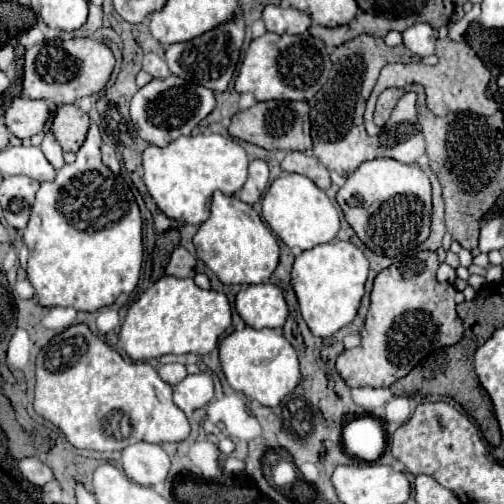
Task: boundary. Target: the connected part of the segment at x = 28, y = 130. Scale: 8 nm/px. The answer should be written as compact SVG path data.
M19 96L13 98L11 106L5 110L5 126L13 136L27 140L45 128L49 116L51 108L45 100L31 100Z

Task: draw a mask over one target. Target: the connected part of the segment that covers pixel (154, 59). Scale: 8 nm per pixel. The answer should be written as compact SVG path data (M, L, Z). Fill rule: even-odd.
M145 54L145 58L143 58L143 70L149 72L153 78L161 78L161 80L171 74L169 68L167 68L167 64L165 64L165 60L161 56L157 56L157 54Z

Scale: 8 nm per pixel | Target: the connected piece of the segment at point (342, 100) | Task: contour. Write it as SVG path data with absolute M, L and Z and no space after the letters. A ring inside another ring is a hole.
M361 34L333 50L331 76L327 84L309 100L313 154L327 170L337 172L341 176L349 176L365 160L393 158L403 164L413 164L425 152L417 110L413 110L413 116L391 116L389 124L385 124L381 128L381 134L375 138L371 138L363 126L363 108L373 90L373 84L379 78L381 68L389 62L411 62L411 60L415 58L407 56L405 46L389 48L383 42L383 38L375 38L369 34Z

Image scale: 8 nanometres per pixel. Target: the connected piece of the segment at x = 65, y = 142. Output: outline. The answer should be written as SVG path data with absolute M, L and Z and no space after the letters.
M73 104L59 106L51 122L51 132L59 140L63 152L77 152L87 136L87 128L89 116Z

